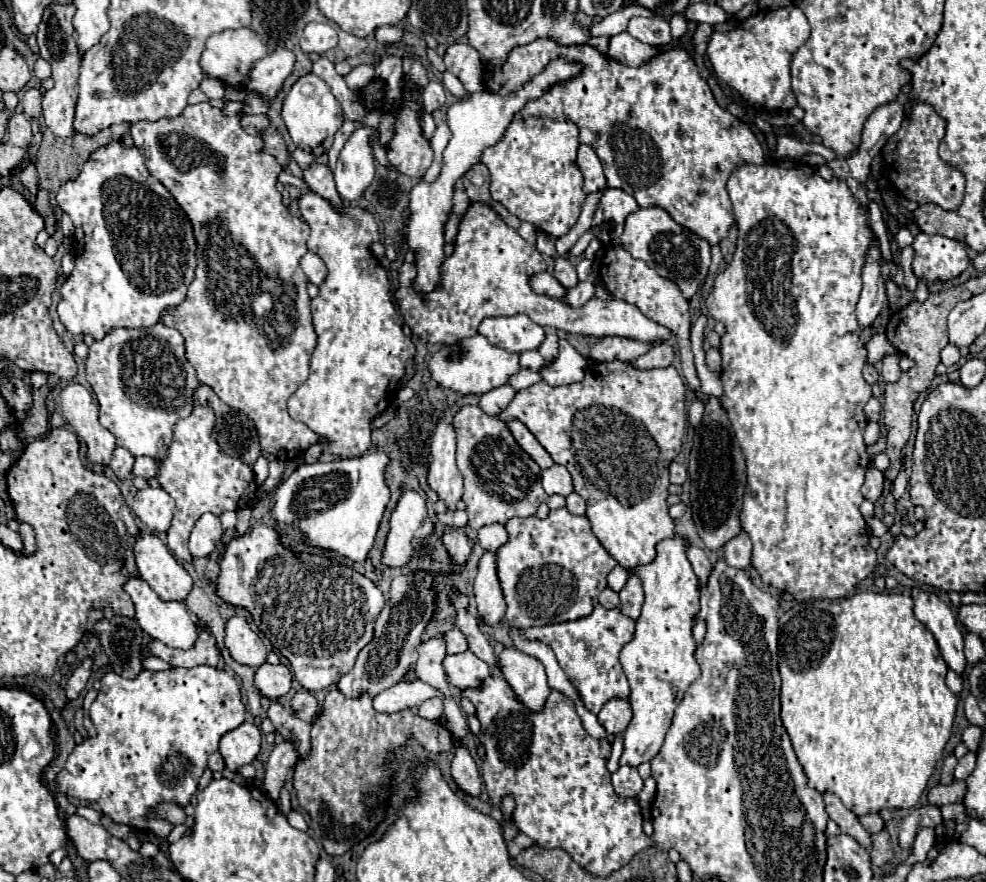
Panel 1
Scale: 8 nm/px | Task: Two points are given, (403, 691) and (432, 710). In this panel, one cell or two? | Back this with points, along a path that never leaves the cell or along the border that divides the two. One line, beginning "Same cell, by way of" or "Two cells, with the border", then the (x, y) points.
Two cells, with the border (415, 711), (416, 708), (419, 708), (419, 705), (421, 705), (421, 703), (424, 703), (427, 699), (433, 697), (439, 697), (440, 699), (442, 699)

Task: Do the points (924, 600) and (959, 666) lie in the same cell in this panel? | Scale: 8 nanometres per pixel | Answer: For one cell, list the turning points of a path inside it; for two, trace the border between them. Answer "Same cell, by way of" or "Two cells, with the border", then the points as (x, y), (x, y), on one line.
Same cell, by way of (939, 634)

